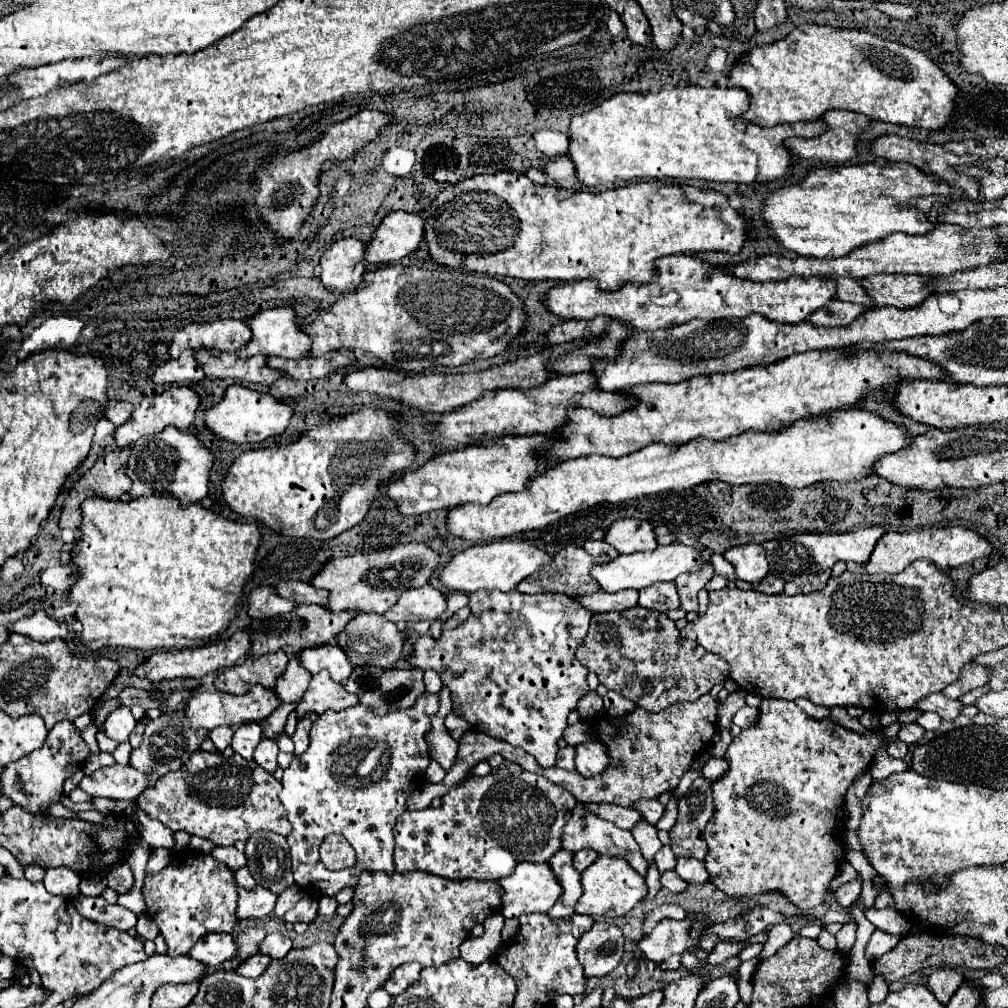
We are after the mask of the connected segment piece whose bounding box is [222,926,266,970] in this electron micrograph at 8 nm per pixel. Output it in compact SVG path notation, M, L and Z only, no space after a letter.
M246 928L246 930L240 930L234 940L236 940L236 946L238 946L238 954L232 958L232 960L226 960L222 964L224 970L236 970L238 964L242 964L246 960L246 956L252 956L258 952L258 944L262 942L262 938L266 936L266 930L262 928Z

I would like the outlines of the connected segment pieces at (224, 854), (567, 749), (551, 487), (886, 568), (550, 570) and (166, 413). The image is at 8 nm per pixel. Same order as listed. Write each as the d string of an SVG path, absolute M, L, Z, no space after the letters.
M216 846L216 848L212 848L210 856L216 858L216 860L220 860L220 862L224 862L224 864L228 864L228 868L232 868L232 870L236 870L240 866L246 866L244 852L238 852L234 846L228 846L228 848Z
M564 746L558 750L556 766L564 768L564 770L574 770L574 748L572 746Z
M840 410L832 412L832 416L822 416L820 420L796 420L792 428L784 428L784 432L742 432L738 436L730 436L724 440L708 440L708 438L694 438L680 446L668 446L652 442L646 448L632 452L622 458L608 458L608 456L580 456L572 460L564 460L558 464L552 464L544 476L536 476L536 480L528 480L526 488L522 492L506 492L504 496L496 496L488 506L480 504L462 504L448 510L446 526L452 536L464 538L468 542L488 542L492 538L506 538L520 532L544 528L546 524L552 524L560 520L562 516L586 510L590 506L602 504L602 502L624 502L624 500L636 500L642 496L662 494L668 490L686 490L696 484L722 480L726 484L766 484L766 482L778 482L790 488L806 488L810 484L822 482L822 480L858 480L872 474L874 462L890 452L898 452L900 448L908 446L912 442L912 436L876 414L862 412L862 410Z
M950 526L950 528L926 528L926 530L914 530L914 532L886 532L878 542L870 556L870 560L864 566L858 566L856 562L848 562L850 572L858 574L898 574L914 560L926 558L934 562L938 568L954 568L968 564L976 558L984 558L992 552L992 544L978 536L976 532L964 528L964 526Z
M566 546L552 556L552 564L548 568L540 568L518 584L518 590L524 594L536 592L562 592L582 596L586 592L598 592L600 588L590 578L588 570L594 564L608 562L608 556L600 556L600 560L592 560L590 554L580 546Z
M174 386L174 388L168 388L162 394L148 396L148 398L142 400L140 406L134 408L134 412L126 420L126 424L122 424L122 426L116 428L114 440L116 440L118 448L126 448L130 444L134 444L138 438L144 438L144 436L152 436L152 434L162 432L164 426L174 426L178 430L188 430L190 424L192 424L192 420L194 420L194 414L196 414L198 406L200 406L200 398L196 396L196 392L192 392L186 386Z

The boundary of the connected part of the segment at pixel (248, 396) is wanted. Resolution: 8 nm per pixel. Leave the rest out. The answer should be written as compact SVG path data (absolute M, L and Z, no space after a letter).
M232 384L226 388L222 400L212 408L204 410L204 426L220 440L234 444L260 444L270 436L278 436L286 430L292 418L292 408L284 402L274 400L268 394L258 394L244 386Z

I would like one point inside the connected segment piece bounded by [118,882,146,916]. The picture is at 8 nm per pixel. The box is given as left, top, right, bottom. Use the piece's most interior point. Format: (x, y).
(133, 900)

